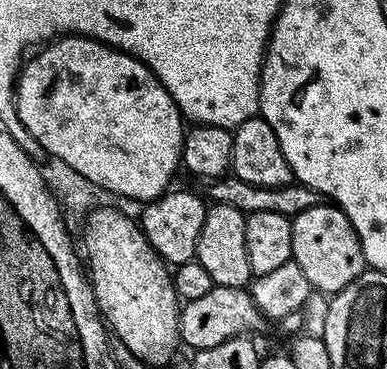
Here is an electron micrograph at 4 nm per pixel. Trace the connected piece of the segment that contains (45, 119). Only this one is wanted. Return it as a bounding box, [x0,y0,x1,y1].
[17,36,187,204]

